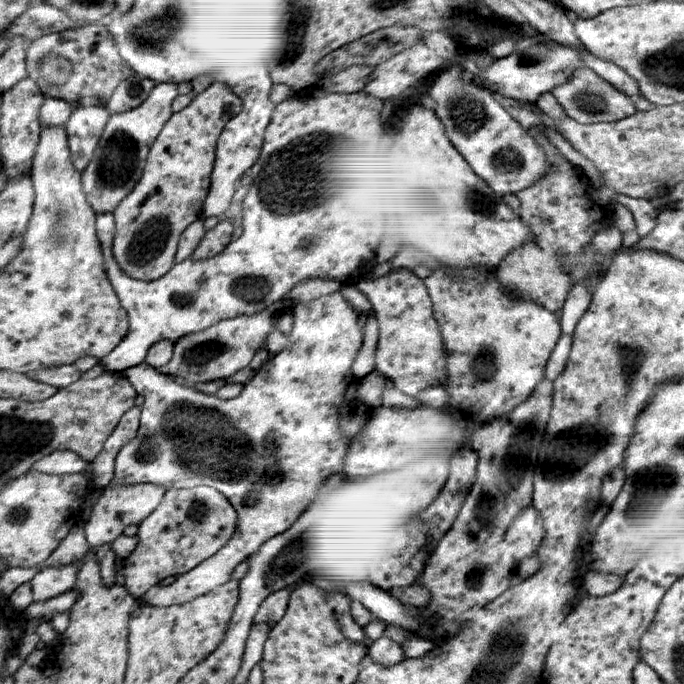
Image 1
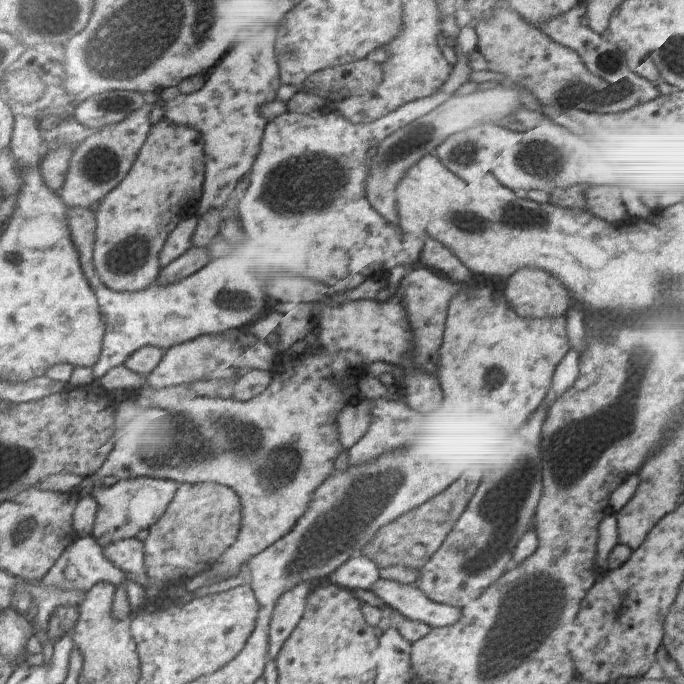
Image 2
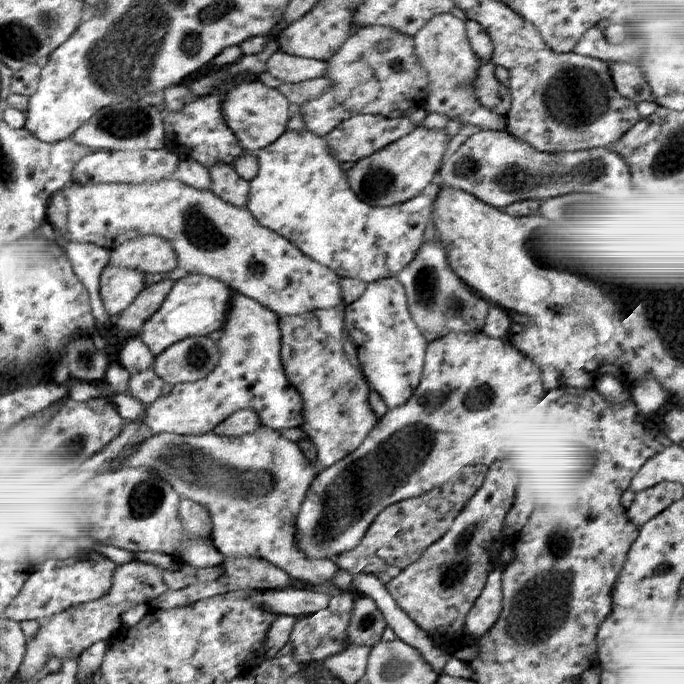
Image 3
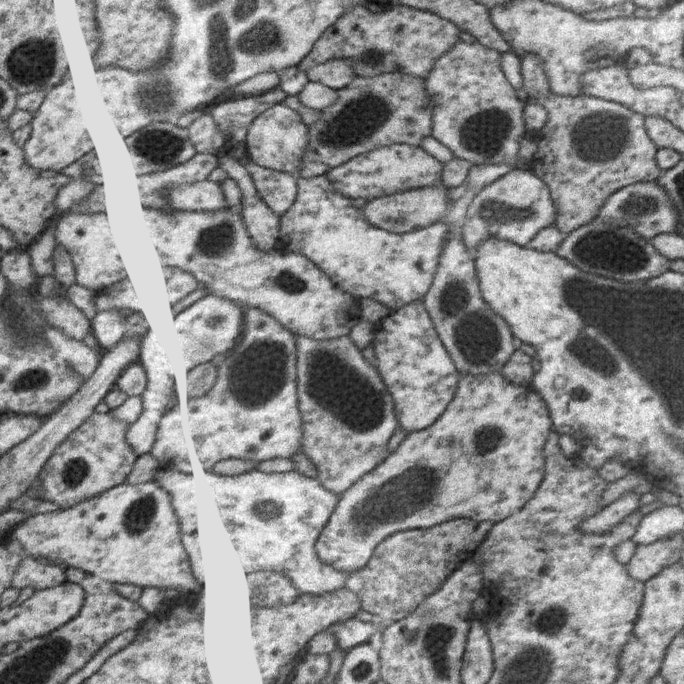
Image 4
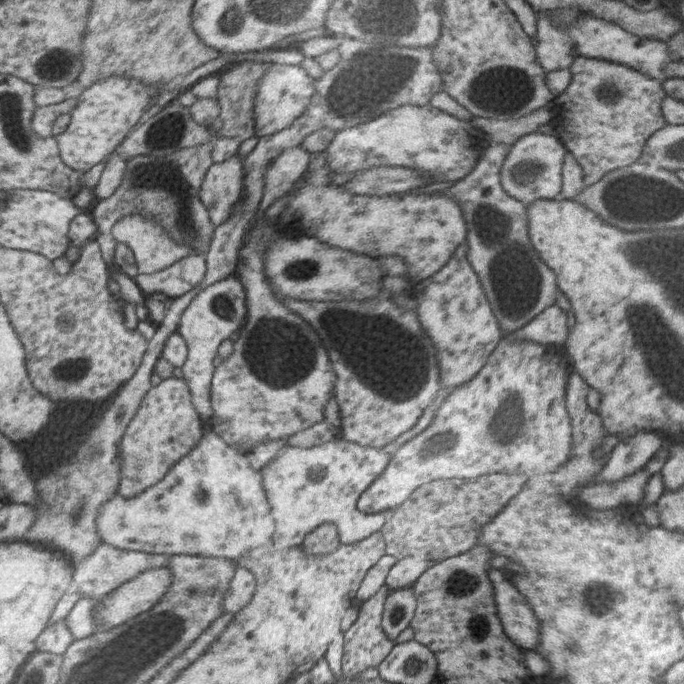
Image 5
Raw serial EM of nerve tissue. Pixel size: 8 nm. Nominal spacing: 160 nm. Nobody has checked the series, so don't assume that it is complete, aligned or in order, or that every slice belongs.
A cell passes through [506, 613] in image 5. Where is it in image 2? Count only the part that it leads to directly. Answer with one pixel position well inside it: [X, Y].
[407, 599]

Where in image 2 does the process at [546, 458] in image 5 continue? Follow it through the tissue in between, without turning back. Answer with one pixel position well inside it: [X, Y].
[495, 369]

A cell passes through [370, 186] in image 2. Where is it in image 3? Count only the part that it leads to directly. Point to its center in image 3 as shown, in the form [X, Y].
[396, 174]

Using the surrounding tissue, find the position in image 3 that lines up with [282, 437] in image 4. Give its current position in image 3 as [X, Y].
[273, 408]

